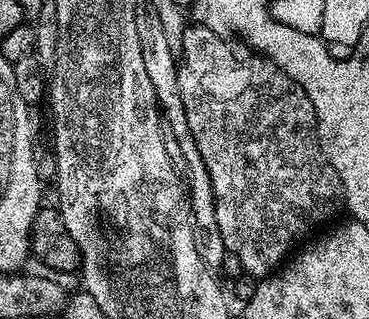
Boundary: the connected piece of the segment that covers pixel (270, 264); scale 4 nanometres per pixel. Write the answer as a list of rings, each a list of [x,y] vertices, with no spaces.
[[[204,24],[186,25],[179,50],[179,65],[177,79],[179,80],[179,96],[183,98],[183,108],[187,112],[187,124],[191,128],[191,136],[201,153],[203,164],[209,173],[213,185],[215,204],[215,220],[219,220],[219,232],[223,236],[223,244],[228,253],[239,256],[244,273],[258,280],[268,278],[290,257],[289,249],[300,240],[304,234],[309,234],[320,222],[325,222],[340,207],[343,202],[341,181],[335,168],[325,158],[317,137],[317,117],[311,100],[303,92],[303,88],[284,74],[269,58],[258,56],[240,45],[232,46],[230,39],[223,34],[217,34]]]

